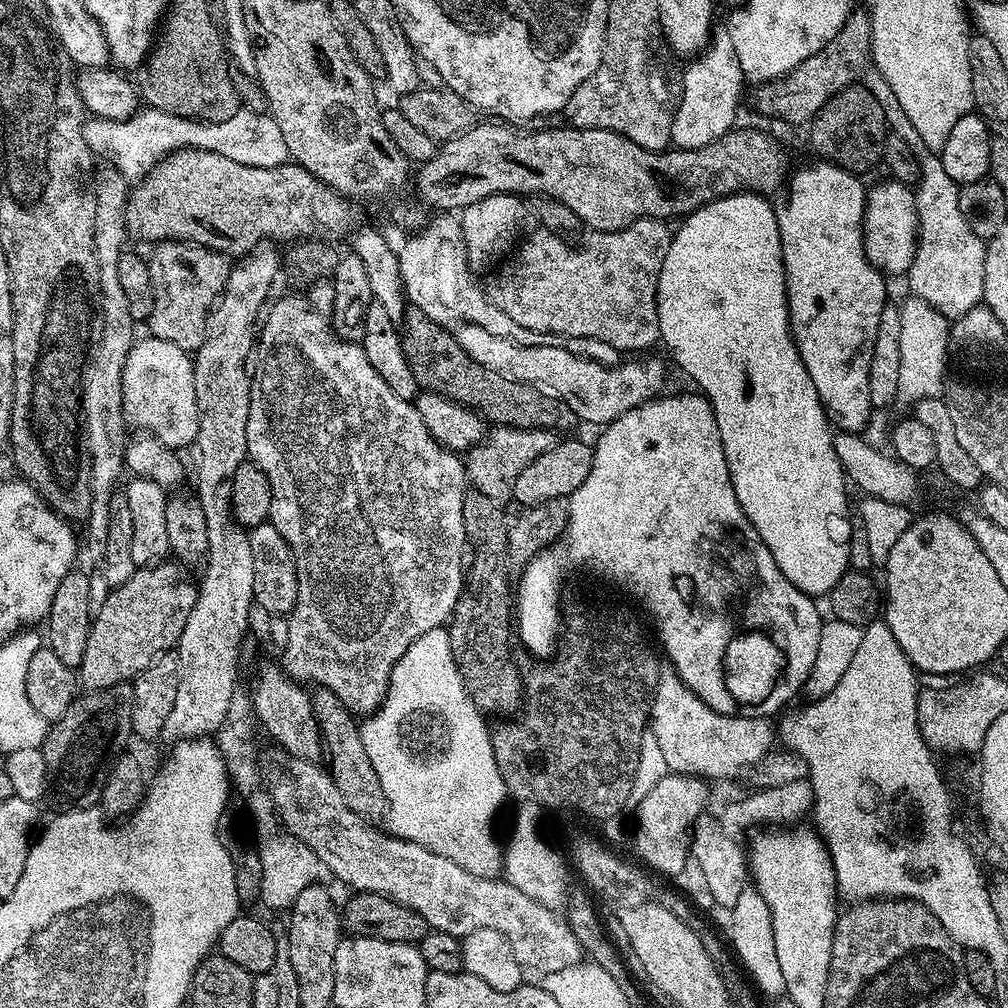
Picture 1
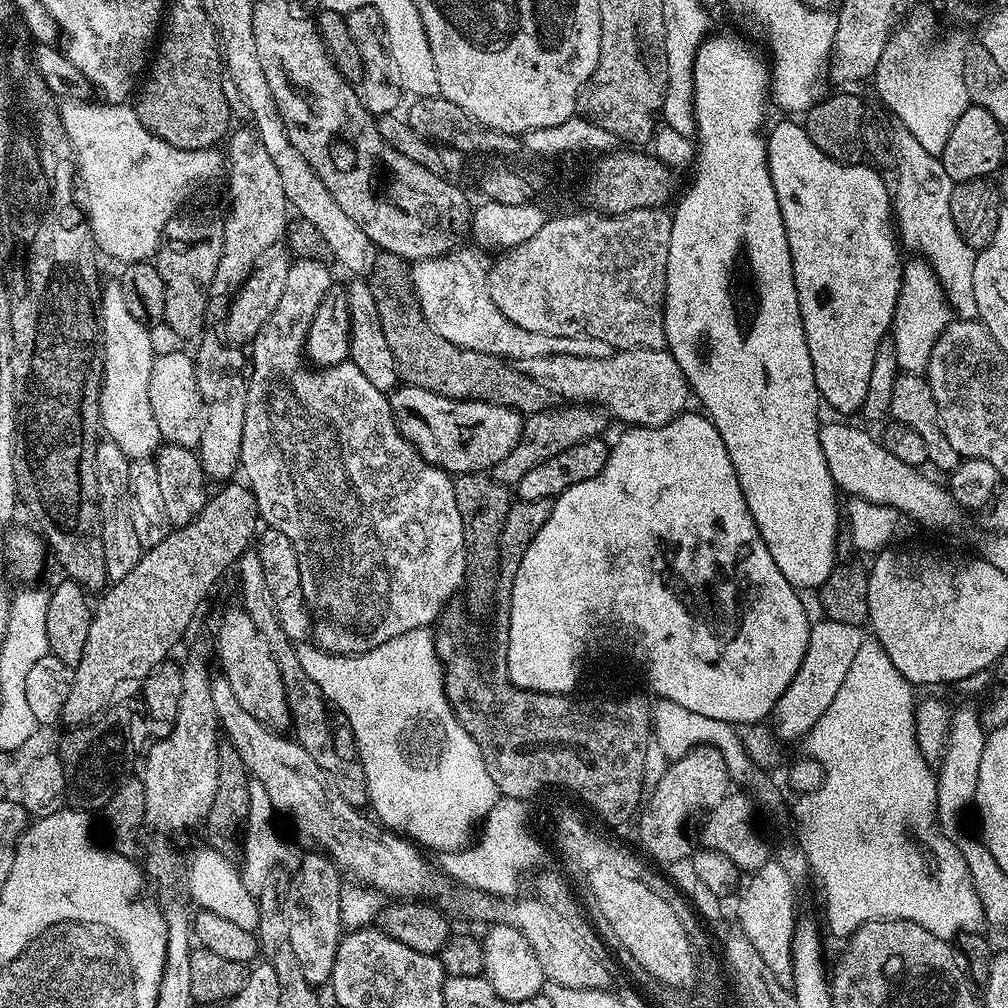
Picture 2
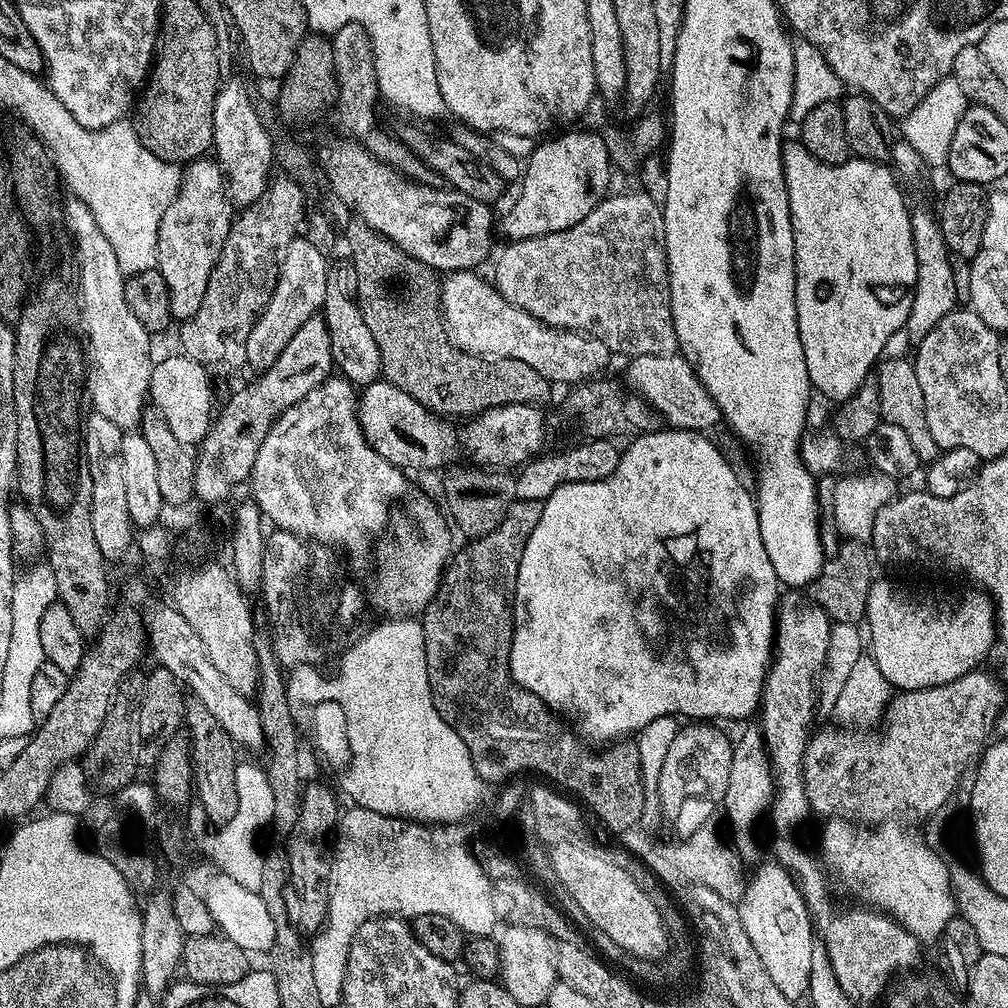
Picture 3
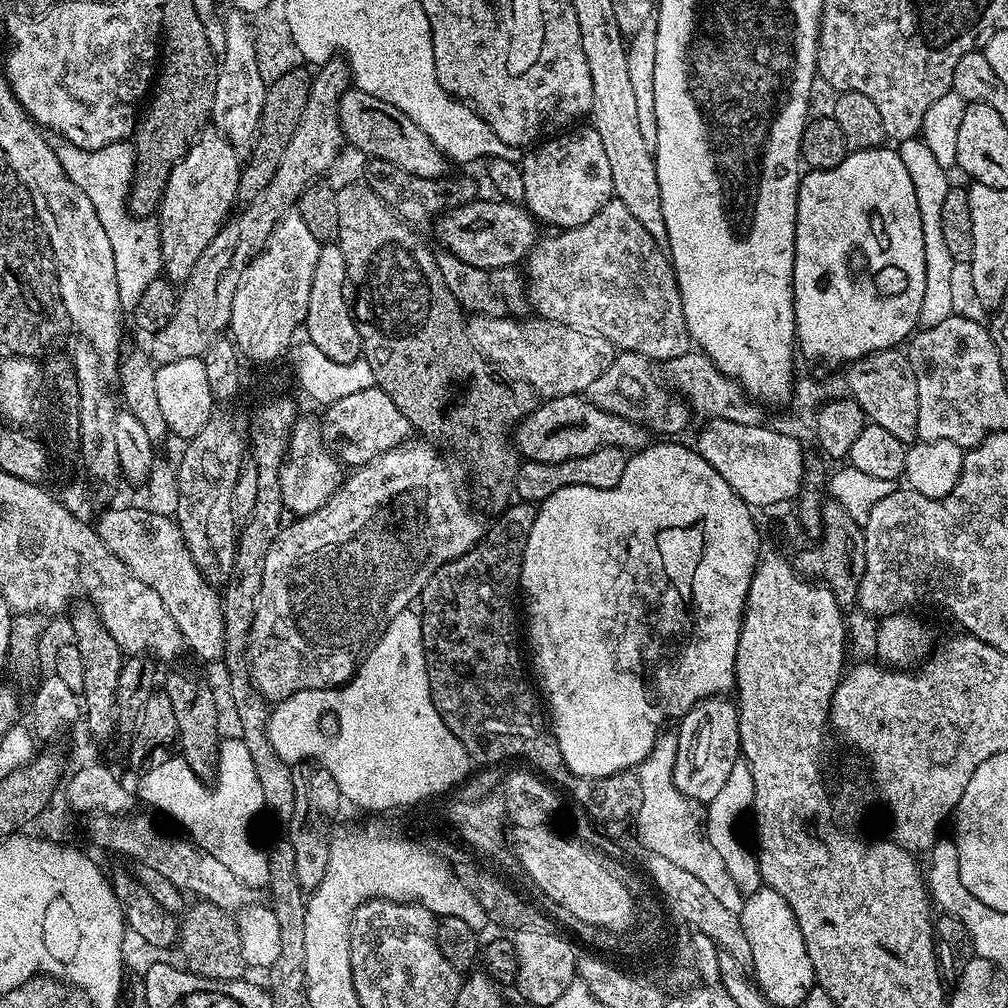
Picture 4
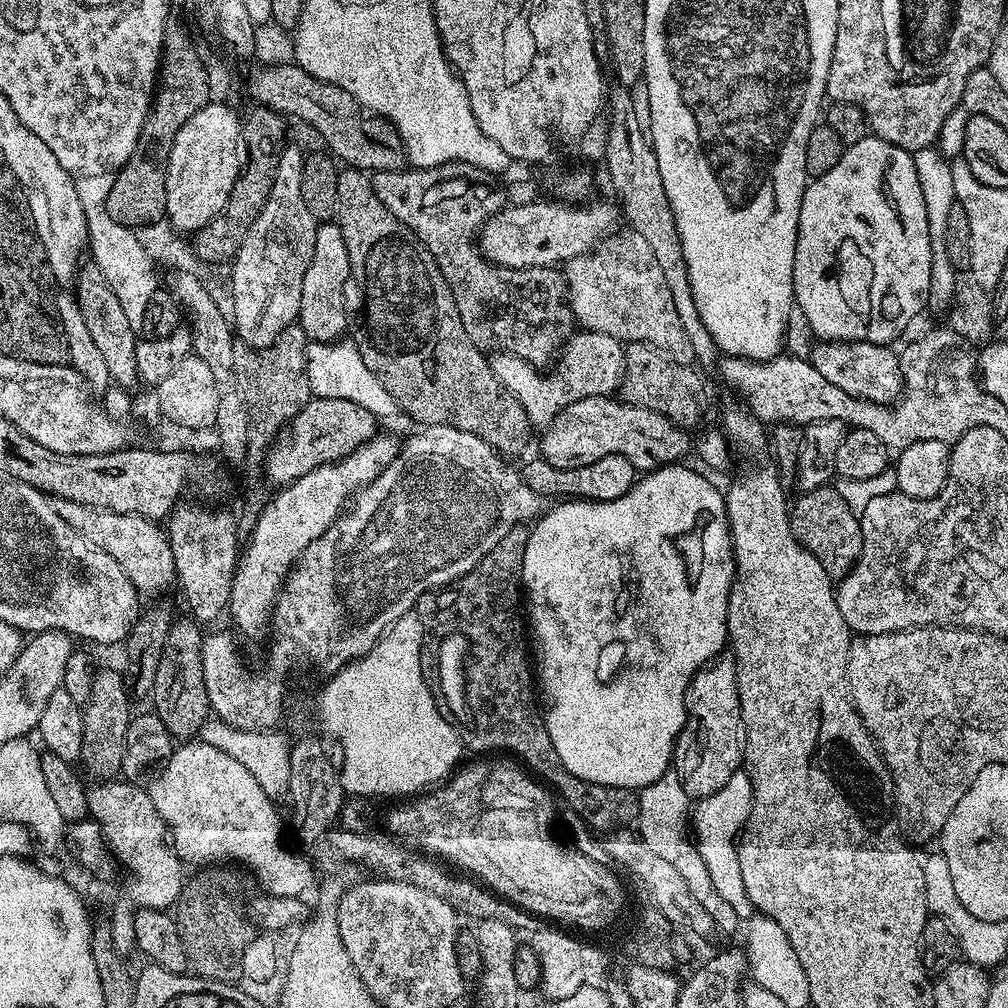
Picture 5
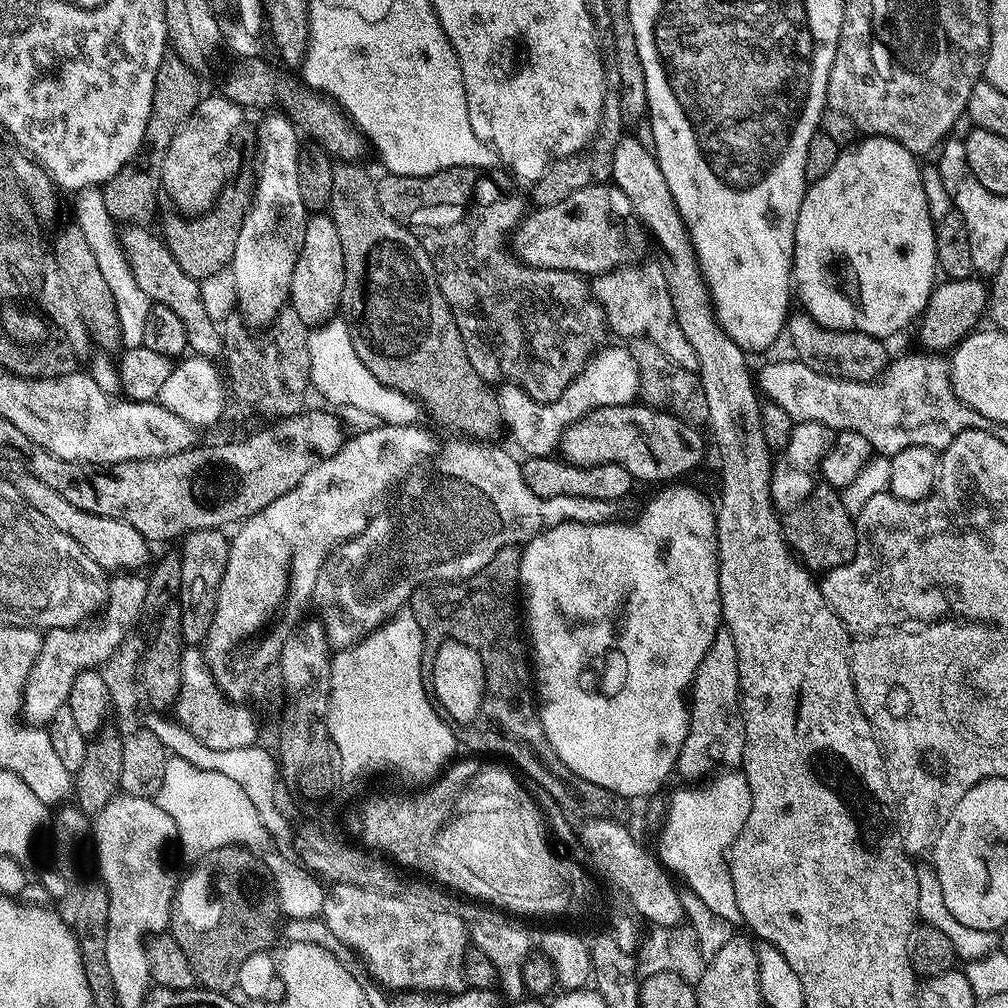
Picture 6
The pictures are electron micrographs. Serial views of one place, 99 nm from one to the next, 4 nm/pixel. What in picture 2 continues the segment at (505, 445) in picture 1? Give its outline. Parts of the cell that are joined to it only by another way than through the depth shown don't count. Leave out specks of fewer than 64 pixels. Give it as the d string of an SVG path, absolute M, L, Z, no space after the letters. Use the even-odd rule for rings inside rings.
M575 402L565 403L564 408L549 406L543 412L533 412L524 421L524 429L520 435L518 446L502 458L490 469L490 475L498 484L514 486L522 474L527 474L538 462L546 462L546 458L554 458L554 454L562 454L562 450L570 450L570 446L585 444L587 440L595 440L601 435L606 416L601 409L587 404Z

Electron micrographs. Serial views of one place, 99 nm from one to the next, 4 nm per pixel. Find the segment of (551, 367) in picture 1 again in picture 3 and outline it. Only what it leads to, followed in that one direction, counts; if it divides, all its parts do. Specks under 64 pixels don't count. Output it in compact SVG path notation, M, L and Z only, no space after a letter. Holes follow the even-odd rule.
M642 354L631 357L627 364L627 387L646 401L655 412L660 413L663 423L668 428L707 433L708 428L721 423L720 408L714 402L714 398L710 398L706 386L702 386L702 382L683 356Z

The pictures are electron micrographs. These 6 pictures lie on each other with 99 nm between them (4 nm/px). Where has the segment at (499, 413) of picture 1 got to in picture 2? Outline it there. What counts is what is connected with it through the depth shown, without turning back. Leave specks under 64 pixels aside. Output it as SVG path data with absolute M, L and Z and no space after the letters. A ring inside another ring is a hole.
M387 254L377 255L376 264L370 273L370 283L374 302L378 306L378 316L382 322L382 334L386 334L386 344L390 346L390 354L394 354L396 369L404 384L413 384L419 388L430 390L434 394L442 394L446 398L454 398L455 400L484 400L487 404L515 408L521 414L543 412L553 403L552 392L546 390L546 386L538 386L538 382L534 382L534 378L530 378L520 371L515 363L498 356L454 346L450 342L446 342L446 338L442 338L442 334L438 334L432 329L422 314L422 306L418 302L416 291L412 285L412 273L409 265L400 257Z

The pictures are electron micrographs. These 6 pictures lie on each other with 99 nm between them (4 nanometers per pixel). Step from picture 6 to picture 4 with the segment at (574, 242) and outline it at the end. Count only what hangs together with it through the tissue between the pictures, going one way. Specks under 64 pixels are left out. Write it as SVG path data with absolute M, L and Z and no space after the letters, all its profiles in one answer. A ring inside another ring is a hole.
M500 198L469 200L460 208L445 212L435 221L440 248L454 258L475 268L510 268L520 263L536 247L537 221L519 203L507 203Z

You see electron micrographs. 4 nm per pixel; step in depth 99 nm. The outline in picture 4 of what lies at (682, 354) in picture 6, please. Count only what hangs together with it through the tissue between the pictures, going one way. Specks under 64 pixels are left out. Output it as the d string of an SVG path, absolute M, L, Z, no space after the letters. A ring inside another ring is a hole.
M615 198L609 200L606 206L602 206L602 210L598 210L598 214L594 214L594 218L590 218L590 222L582 222L582 226L574 226L573 228L557 231L555 234L552 234L549 240L541 239L536 247L528 253L526 257L527 264L526 291L528 303L531 311L539 319L553 320L555 324L570 326L574 330L593 332L611 342L613 349L622 352L637 352L653 362L682 358L682 354L686 354L693 347L692 335L689 334L686 326L686 314L682 314L682 298L678 290L676 275L672 269L672 261L662 245L650 235L649 231L646 230L646 226L642 226L642 222L638 222L638 218L634 218L634 214L630 214L630 210L626 208L621 200Z

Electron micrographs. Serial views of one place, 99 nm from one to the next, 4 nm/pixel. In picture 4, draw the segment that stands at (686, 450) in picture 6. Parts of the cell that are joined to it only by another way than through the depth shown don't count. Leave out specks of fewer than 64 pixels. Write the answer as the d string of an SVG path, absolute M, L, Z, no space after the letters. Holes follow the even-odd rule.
M583 395L554 396L545 399L535 408L525 420L521 420L514 432L514 444L519 455L524 460L534 462L566 462L570 458L582 458L582 454L594 454L594 450L602 450L606 446L614 446L625 450L639 450L647 448L650 443L650 433L643 424L635 424L626 418L618 418L598 406L594 406Z

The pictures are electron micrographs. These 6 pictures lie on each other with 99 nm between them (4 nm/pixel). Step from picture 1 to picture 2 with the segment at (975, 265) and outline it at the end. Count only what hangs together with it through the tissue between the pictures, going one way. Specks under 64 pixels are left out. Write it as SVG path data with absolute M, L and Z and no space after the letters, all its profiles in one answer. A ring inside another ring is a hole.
M899 122L893 123L892 136L896 145L891 146L890 152L896 158L896 188L894 184L894 220L898 225L898 236L904 240L924 261L934 270L942 290L946 294L948 304L953 313L961 320L975 320L978 317L978 302L974 302L974 262L977 249L971 248L958 234L958 226L954 226L954 218L950 218L950 194L954 181L950 174L946 174L946 166L940 161L939 156L930 154L918 143L918 138L906 130Z

